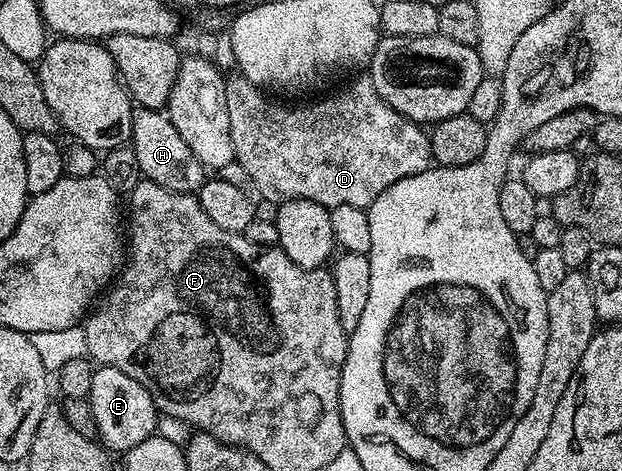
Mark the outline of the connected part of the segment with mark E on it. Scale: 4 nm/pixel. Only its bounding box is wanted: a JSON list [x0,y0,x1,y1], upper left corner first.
[88,365,160,455]

